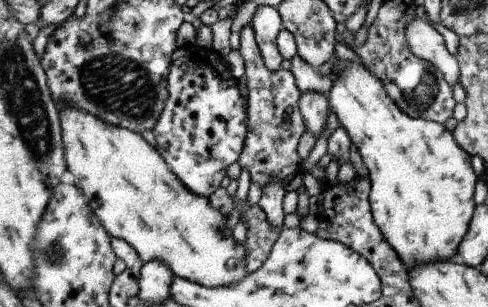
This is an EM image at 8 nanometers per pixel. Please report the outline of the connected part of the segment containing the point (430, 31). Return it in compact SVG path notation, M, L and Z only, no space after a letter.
M415 17L407 24L405 37L413 55L435 64L435 67L441 70L449 87L460 82L456 56L449 54L444 39L434 26L426 20Z

